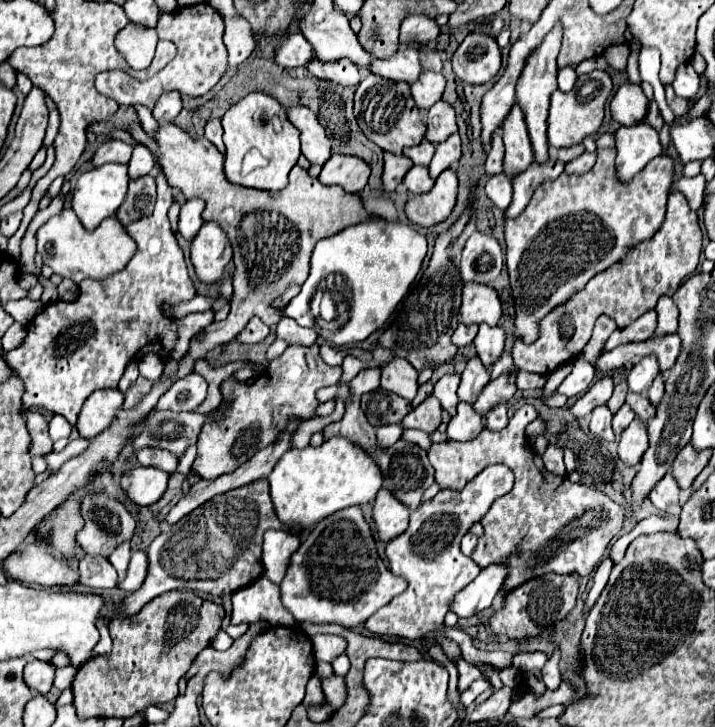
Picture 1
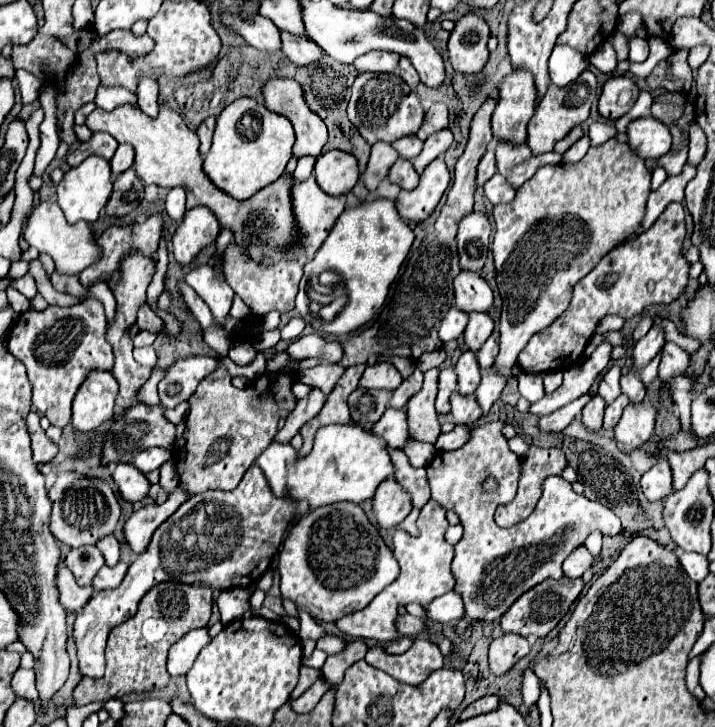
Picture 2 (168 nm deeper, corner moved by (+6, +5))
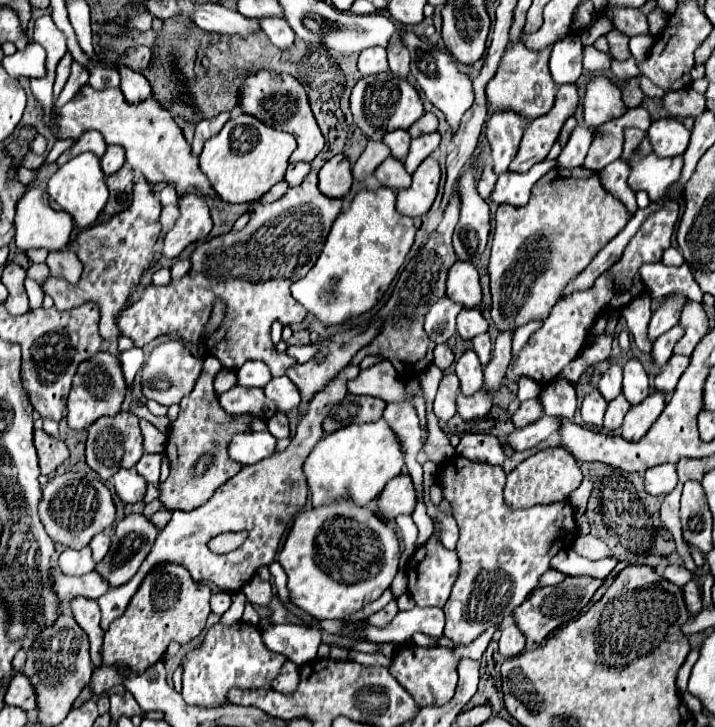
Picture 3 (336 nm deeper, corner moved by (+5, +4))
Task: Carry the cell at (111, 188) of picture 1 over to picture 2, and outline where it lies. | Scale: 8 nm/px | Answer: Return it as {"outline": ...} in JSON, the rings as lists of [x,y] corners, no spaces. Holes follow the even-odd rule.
{"outline":[[[90,156],[80,166],[70,168],[64,174],[62,182],[56,186],[56,190],[58,190],[58,206],[64,210],[64,216],[68,222],[72,222],[72,224],[76,224],[80,220],[94,222],[112,194],[110,162],[104,160],[102,156]]]}

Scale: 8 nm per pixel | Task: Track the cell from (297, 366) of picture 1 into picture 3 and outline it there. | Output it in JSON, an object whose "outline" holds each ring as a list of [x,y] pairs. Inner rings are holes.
{"outline":[[[205,357],[195,389],[183,397],[179,417],[169,429],[169,443],[165,453],[171,459],[171,473],[163,483],[159,483],[159,501],[169,511],[191,511],[203,505],[223,483],[227,483],[241,469],[239,463],[233,463],[229,459],[227,445],[235,433],[249,431],[247,421],[251,417],[241,415],[233,419],[219,407],[219,399],[213,389],[213,379],[219,371],[221,363],[215,357]]]}

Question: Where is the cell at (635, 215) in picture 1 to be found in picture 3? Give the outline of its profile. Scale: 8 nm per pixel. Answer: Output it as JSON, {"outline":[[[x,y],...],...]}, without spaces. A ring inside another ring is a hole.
{"outline":[[[555,167],[535,183],[527,205],[499,205],[489,259],[491,319],[497,329],[515,329],[533,319],[547,319],[551,307],[561,299],[565,285],[593,261],[593,257],[627,225],[627,221],[629,213],[625,205],[601,187],[595,171],[585,167]]]}

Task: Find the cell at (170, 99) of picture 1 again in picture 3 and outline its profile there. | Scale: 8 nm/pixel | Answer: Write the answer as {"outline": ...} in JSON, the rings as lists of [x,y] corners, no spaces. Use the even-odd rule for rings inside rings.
{"outline":[[[121,67],[117,71],[119,71],[119,77],[121,77],[119,89],[125,95],[125,101],[129,101],[129,103],[141,103],[147,97],[151,97],[149,81],[141,73],[137,73],[137,71],[129,69],[129,67]]]}

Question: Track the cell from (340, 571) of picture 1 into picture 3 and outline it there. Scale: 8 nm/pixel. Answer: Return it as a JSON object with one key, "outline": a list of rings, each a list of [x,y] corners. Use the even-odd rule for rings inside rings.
{"outline":[[[343,497],[341,501],[313,507],[295,517],[283,551],[279,555],[279,563],[287,573],[287,589],[291,603],[295,603],[299,609],[307,611],[315,619],[341,619],[343,615],[355,613],[363,605],[383,595],[383,591],[391,585],[397,573],[399,557],[401,551],[395,531],[385,525],[371,509],[359,507],[349,501],[349,497]]]}

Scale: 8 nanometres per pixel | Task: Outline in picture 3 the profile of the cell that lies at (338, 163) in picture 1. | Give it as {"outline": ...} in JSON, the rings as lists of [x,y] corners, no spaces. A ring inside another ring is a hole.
{"outline":[[[335,155],[319,171],[319,189],[325,197],[333,199],[345,197],[351,189],[351,183],[353,183],[351,165],[345,159],[345,155]]]}

